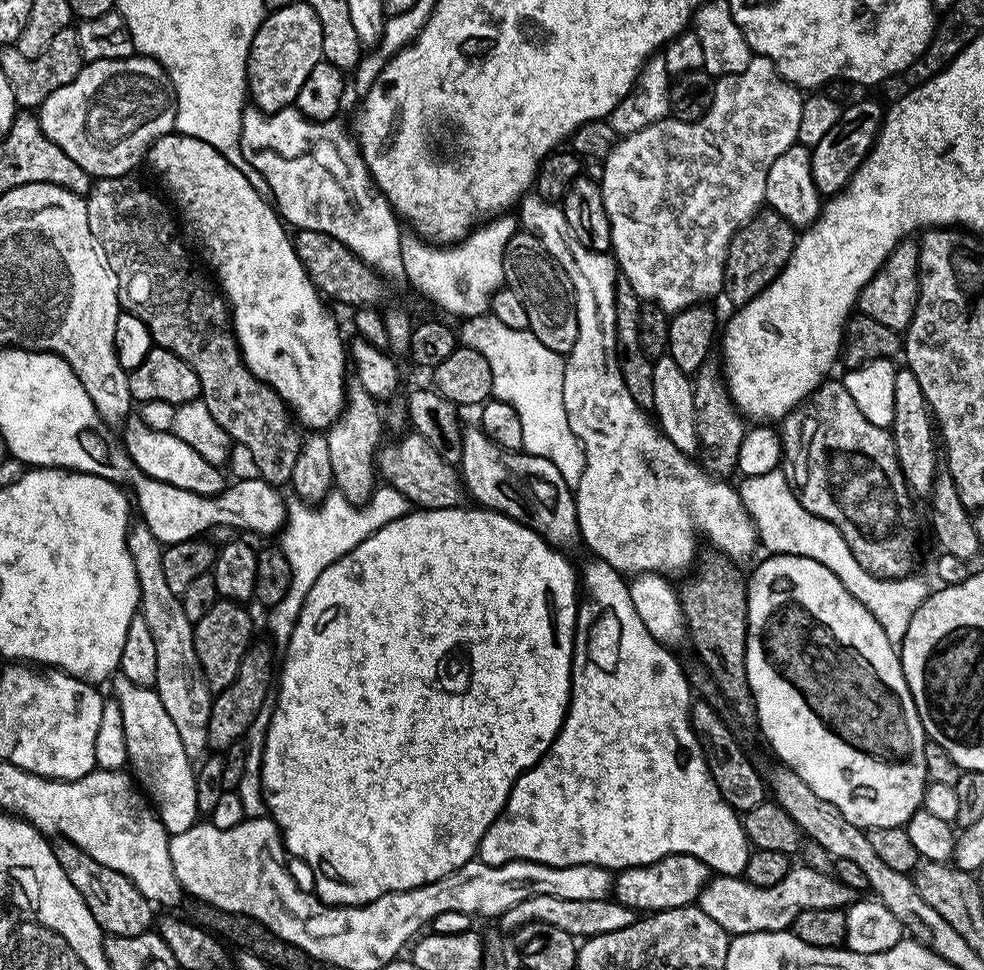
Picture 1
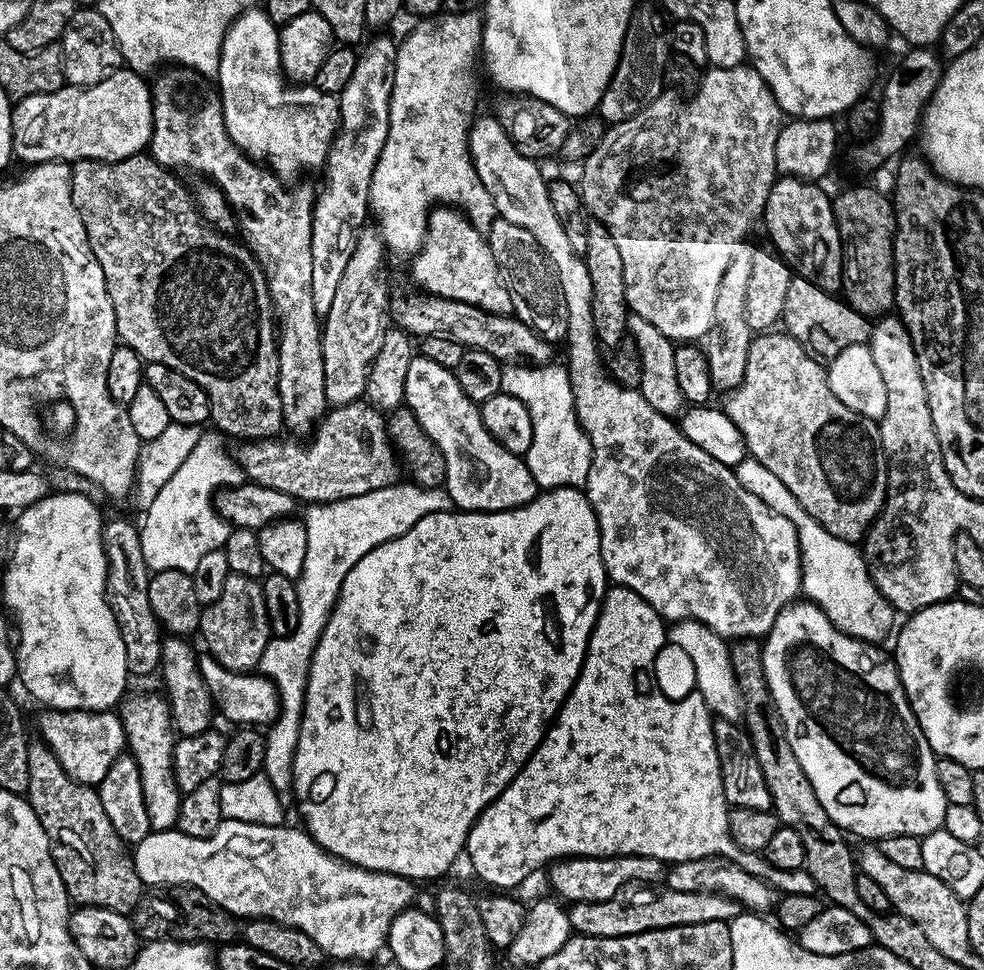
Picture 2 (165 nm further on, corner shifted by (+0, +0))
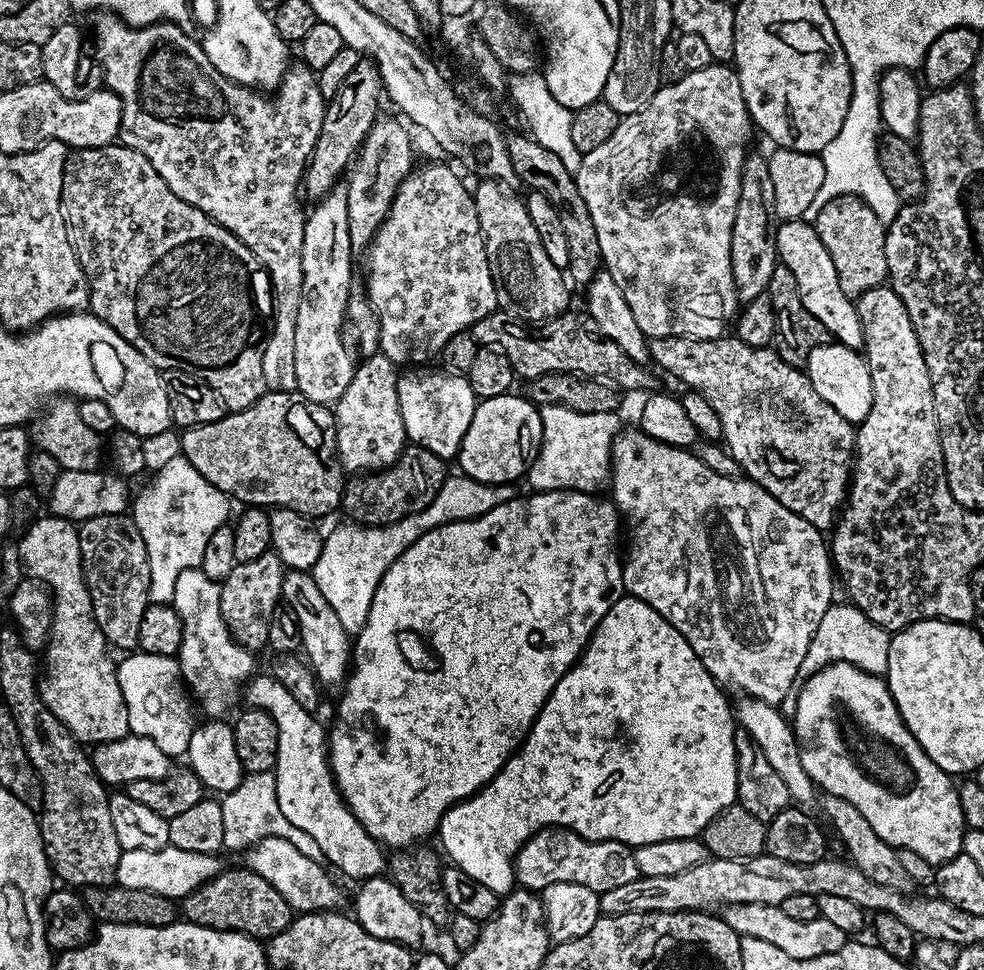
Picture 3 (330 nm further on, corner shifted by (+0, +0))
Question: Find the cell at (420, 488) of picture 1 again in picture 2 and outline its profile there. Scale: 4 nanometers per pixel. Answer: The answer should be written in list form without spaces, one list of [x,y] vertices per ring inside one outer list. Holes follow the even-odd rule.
[[[363,399],[356,400],[353,404],[341,404],[325,412],[324,419],[316,425],[307,442],[296,438],[284,439],[269,438],[241,443],[237,447],[240,449],[234,452],[234,459],[249,481],[293,496],[297,501],[305,500],[305,505],[308,506],[329,504],[335,500],[354,498],[358,494],[370,494],[397,483],[402,476],[401,461],[388,438],[385,413]]]

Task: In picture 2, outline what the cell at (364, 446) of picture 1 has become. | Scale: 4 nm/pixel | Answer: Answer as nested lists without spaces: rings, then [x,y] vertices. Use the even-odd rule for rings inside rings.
[[[371,226],[361,228],[354,246],[354,254],[350,254],[350,262],[346,262],[346,271],[342,273],[342,282],[338,282],[338,290],[334,293],[334,303],[331,304],[328,312],[323,313],[320,345],[322,346],[322,370],[326,382],[326,398],[329,405],[353,404],[364,396],[370,366],[378,354],[386,331],[384,316],[386,320],[386,313],[390,308],[388,280],[384,277],[384,256],[386,257],[386,249],[379,231]]]

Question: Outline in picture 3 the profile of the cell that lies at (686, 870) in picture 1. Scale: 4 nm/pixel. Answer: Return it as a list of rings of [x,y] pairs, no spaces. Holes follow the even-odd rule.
[[[544,828],[520,847],[514,857],[516,884],[529,890],[543,890],[554,882],[574,882],[602,893],[614,886],[626,886],[640,877],[633,849],[613,840],[587,840],[568,828]]]

